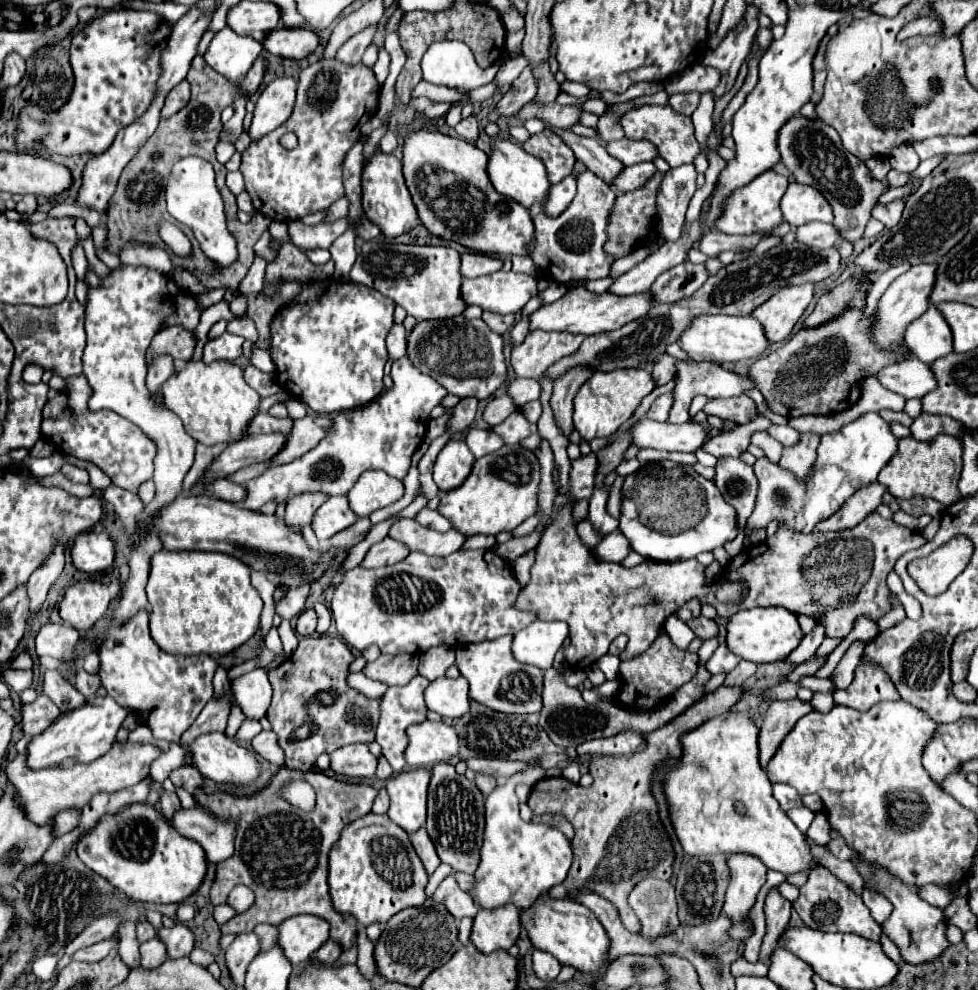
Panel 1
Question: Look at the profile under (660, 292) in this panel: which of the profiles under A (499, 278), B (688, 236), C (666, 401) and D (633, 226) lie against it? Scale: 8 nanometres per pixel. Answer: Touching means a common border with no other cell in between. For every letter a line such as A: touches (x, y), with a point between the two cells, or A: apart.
A: apart
B: touches (665, 272)
C: apart
D: apart

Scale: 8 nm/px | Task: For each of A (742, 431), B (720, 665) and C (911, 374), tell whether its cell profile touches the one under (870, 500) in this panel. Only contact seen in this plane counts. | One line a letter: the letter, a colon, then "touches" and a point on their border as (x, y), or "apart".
A: apart
B: apart
C: apart

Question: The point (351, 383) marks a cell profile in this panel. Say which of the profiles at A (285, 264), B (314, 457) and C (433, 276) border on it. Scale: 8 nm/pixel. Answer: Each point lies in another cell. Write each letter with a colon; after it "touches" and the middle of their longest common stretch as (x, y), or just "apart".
A: touches (315, 280)
B: touches (360, 405)
C: touches (375, 289)

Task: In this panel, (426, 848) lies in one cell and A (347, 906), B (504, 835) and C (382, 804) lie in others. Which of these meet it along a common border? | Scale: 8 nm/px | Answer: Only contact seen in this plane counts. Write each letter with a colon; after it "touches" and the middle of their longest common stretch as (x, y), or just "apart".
A: touches (418, 855)
B: apart
C: apart

